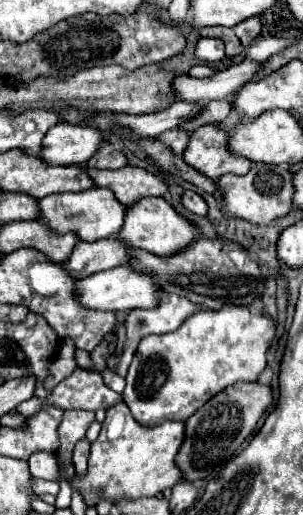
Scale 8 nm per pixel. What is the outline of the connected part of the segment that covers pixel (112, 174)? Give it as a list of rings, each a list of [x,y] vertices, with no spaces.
[[[127,165],[125,169],[117,171],[101,171],[101,169],[87,169],[87,173],[93,177],[97,187],[107,187],[115,193],[115,197],[123,205],[133,205],[139,197],[151,197],[151,195],[165,195],[167,183],[149,173],[141,167]]]

